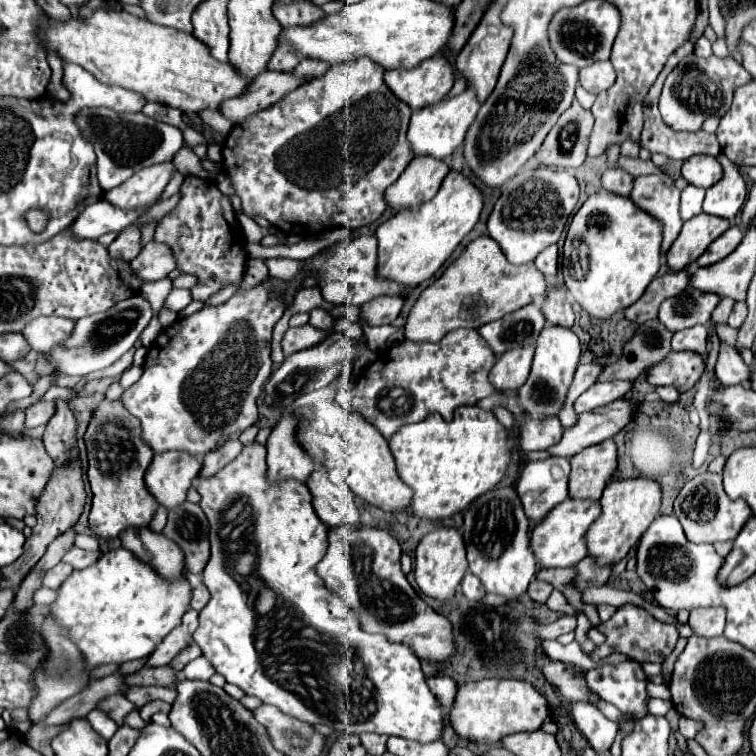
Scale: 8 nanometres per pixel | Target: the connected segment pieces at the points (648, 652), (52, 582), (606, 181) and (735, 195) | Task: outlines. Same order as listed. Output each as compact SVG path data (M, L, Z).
M625 603L625 605L617 607L617 611L611 615L611 619L597 626L597 629L607 637L607 641L593 651L591 661L599 661L617 651L617 653L625 653L625 655L633 657L639 663L643 663L643 661L661 663L673 651L673 647L679 639L679 633L673 625L657 621L649 611L645 611L643 607L633 605L633 603Z
M59 563L55 565L53 569L49 569L43 577L43 587L49 587L49 589L57 589L69 575L71 575L73 567L71 565L65 565L65 563Z
M609 169L603 173L603 189L609 191L609 193L617 193L621 197L627 197L629 191L631 191L631 183L633 183L633 177L627 175L625 171L621 169Z
M723 153L717 155L717 161L723 165L723 177L717 181L717 185L707 189L703 211L709 215L733 219L745 203L747 187L739 173L739 165L733 165L733 161L729 161Z

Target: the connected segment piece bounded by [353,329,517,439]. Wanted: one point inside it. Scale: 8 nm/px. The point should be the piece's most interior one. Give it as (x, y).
(407, 383)

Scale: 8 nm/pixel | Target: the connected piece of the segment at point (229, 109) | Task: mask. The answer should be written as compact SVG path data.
M265 71L251 85L247 85L239 97L225 99L219 107L219 111L233 125L239 125L249 115L271 107L283 95L287 95L291 89L295 89L299 85L301 85L301 81L293 73Z

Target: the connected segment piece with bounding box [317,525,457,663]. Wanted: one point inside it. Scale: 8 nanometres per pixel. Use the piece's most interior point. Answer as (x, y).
(362, 565)

